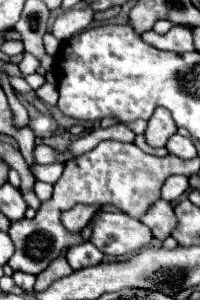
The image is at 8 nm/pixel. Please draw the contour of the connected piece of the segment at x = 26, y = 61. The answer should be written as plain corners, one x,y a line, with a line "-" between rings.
26,51
22,53
22,61
18,63
20,71
26,73
26,75
28,75
28,73
34,73
34,71
38,69
38,65
40,65
40,63
38,63
34,57
30,57
30,53
26,53

